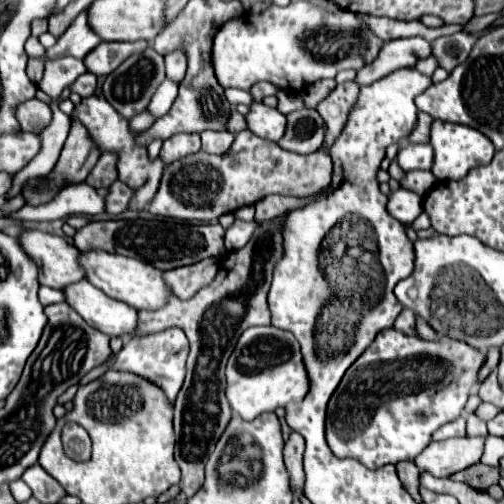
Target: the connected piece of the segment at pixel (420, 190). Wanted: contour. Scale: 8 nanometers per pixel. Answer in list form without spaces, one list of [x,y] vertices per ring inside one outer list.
[[[413,170],[413,172],[405,172],[405,176],[399,184],[401,184],[401,188],[407,188],[419,196],[425,196],[435,186],[435,182],[437,182],[437,178],[433,176],[433,172]]]

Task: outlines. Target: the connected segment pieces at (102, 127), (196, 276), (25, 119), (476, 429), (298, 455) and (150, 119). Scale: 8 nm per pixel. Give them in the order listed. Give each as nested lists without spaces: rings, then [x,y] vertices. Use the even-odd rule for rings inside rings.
[[[93,94],[89,98],[83,98],[81,104],[75,106],[75,110],[71,114],[71,120],[79,120],[87,128],[93,144],[97,144],[101,154],[103,152],[115,152],[117,154],[117,174],[119,174],[121,182],[129,184],[131,190],[137,190],[147,182],[149,170],[151,170],[151,160],[149,160],[149,154],[147,154],[147,146],[139,146],[135,142],[137,132],[129,128],[129,120],[121,118],[121,114],[103,96]]]
[[[215,258],[201,260],[191,266],[181,266],[175,270],[163,272],[163,278],[167,284],[171,284],[175,296],[179,298],[191,298],[201,286],[207,286],[219,270],[219,262]]]
[[[31,98],[31,100],[25,100],[17,106],[15,110],[15,116],[17,116],[17,122],[21,126],[21,130],[25,132],[41,132],[49,120],[51,120],[51,112],[49,112],[49,106],[37,98]]]
[[[467,414],[467,434],[487,436],[487,424],[483,420],[477,420],[475,414]]]
[[[293,432],[289,440],[285,442],[285,466],[291,474],[291,486],[293,490],[303,488],[305,474],[303,474],[303,450],[305,450],[305,440],[301,434]]]
[[[145,110],[145,112],[141,112],[141,114],[137,114],[135,118],[131,118],[131,128],[135,128],[137,132],[141,130],[149,130],[153,124],[155,124],[155,116],[149,112],[149,110]]]

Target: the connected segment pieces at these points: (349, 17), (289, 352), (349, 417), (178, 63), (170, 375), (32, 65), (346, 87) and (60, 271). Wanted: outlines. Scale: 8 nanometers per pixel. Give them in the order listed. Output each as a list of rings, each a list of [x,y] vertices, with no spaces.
[[[291,2],[287,8],[279,8],[273,4],[269,10],[265,10],[261,14],[245,12],[237,18],[225,22],[213,36],[211,60],[213,60],[213,70],[217,76],[217,82],[223,88],[249,90],[253,84],[267,80],[281,90],[299,92],[321,78],[335,78],[335,74],[339,70],[347,70],[347,68],[361,70],[363,64],[369,64],[371,60],[375,60],[381,46],[383,46],[383,40],[377,38],[351,12],[327,14],[319,6],[313,6],[309,2]]]
[[[275,326],[247,328],[227,364],[227,400],[241,418],[253,420],[263,412],[273,412],[293,400],[303,400],[309,392],[309,376],[295,336]]]
[[[393,328],[379,332],[377,340],[345,372],[341,384],[329,400],[325,420],[325,438],[329,448],[337,458],[355,458],[373,470],[385,464],[413,460],[423,448],[427,448],[431,434],[437,428],[461,416],[483,362],[485,356],[479,350],[445,336],[439,342],[427,342],[405,336]]]
[[[181,48],[169,52],[165,56],[165,68],[167,68],[167,76],[175,82],[181,82],[183,76],[185,76],[185,70],[187,70],[187,56],[185,52],[181,52]]]
[[[167,328],[161,332],[155,332],[151,336],[143,338],[129,338],[123,346],[123,350],[117,354],[117,362],[113,370],[127,370],[135,372],[139,376],[145,376],[153,380],[155,384],[161,384],[169,400],[173,402],[177,398],[177,392],[181,390],[183,378],[185,378],[185,360],[189,354],[189,342],[181,328]]]
[[[29,58],[29,64],[27,64],[27,76],[29,76],[29,80],[39,84],[41,78],[43,78],[43,70],[45,68],[43,68],[43,62],[39,58]]]
[[[355,80],[337,84],[337,88],[317,106],[317,112],[329,126],[327,136],[325,136],[327,146],[331,146],[333,140],[341,134],[341,128],[345,126],[349,110],[357,102],[357,94],[359,94],[359,84]]]
[[[23,230],[19,244],[39,266],[39,284],[61,290],[65,284],[85,278],[85,272],[81,272],[77,264],[79,250],[69,246],[61,236],[41,230]]]

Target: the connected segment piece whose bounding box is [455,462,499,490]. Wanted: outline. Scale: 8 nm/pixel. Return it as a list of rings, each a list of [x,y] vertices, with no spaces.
[[[481,462],[469,466],[467,470],[457,472],[455,476],[465,476],[465,482],[469,482],[471,486],[481,488],[481,490],[487,490],[491,484],[499,482],[499,470],[491,468],[491,466],[485,466]]]

